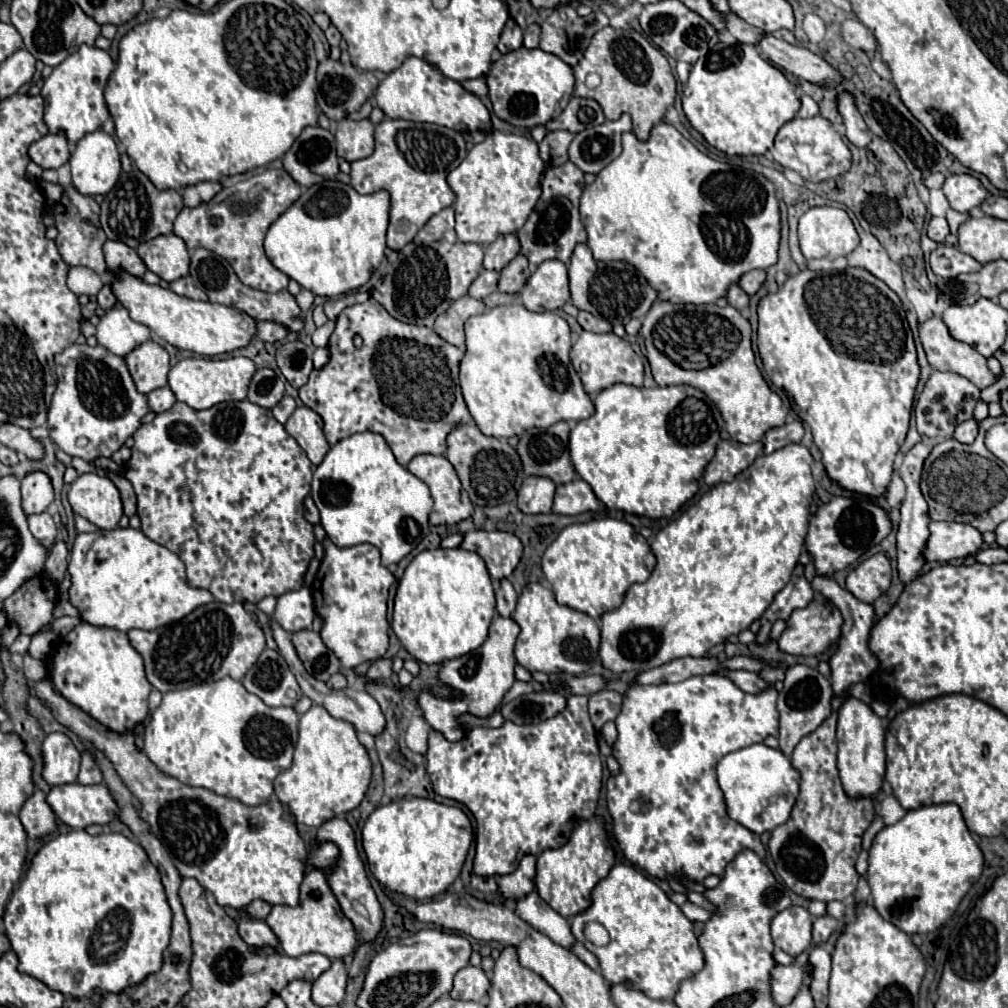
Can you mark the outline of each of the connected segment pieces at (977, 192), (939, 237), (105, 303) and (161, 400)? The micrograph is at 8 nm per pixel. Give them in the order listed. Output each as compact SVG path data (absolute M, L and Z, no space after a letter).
M949 175L945 179L943 193L955 211L967 213L985 201L987 189L973 175Z
M933 217L929 227L927 227L927 233L929 233L929 239L933 239L935 243L945 243L945 237L949 235L947 221L939 219L939 217Z
M105 283L101 287L101 291L97 293L97 301L99 301L99 307L105 309L105 311L107 309L113 309L117 305L117 297L115 297L115 293L113 293L113 289L111 289L109 283Z
M161 387L161 389L155 389L147 395L147 401L149 401L149 411L153 413L163 413L167 409L171 409L171 405L175 403L175 395L171 393L169 387Z

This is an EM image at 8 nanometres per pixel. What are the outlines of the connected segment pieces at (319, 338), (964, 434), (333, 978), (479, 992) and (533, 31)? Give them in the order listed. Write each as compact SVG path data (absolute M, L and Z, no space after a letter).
M327 321L323 327L319 327L313 333L313 345L315 347L325 347L327 341L329 341L329 337L331 337L331 333L333 333L333 329L335 329L335 323L333 321Z
M969 419L969 421L965 421L963 425L959 425L959 427L955 429L953 439L957 439L959 443L971 443L971 441L975 441L977 427L979 427L979 425L977 425L973 419Z
M335 959L331 969L325 971L315 983L313 983L313 993L311 999L319 1007L331 1007L339 1005L345 995L345 981L347 981L347 971L341 959Z
M467 965L455 975L451 997L459 1001L485 1001L489 989L489 979L481 967Z
M529 25L525 29L525 37L523 37L523 45L527 49L535 49L539 45L539 25Z

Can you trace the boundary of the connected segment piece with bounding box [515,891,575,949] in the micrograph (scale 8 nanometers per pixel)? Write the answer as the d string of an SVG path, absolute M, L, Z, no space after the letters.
M535 891L529 893L525 899L517 901L515 911L519 913L521 919L525 919L537 931L545 933L557 945L563 945L565 949L573 947L575 937L571 933L569 921L559 913L555 913Z

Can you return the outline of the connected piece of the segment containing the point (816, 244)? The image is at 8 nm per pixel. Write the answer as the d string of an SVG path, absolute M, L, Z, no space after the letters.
M811 207L798 223L798 239L805 259L837 259L859 245L853 221L837 207Z

